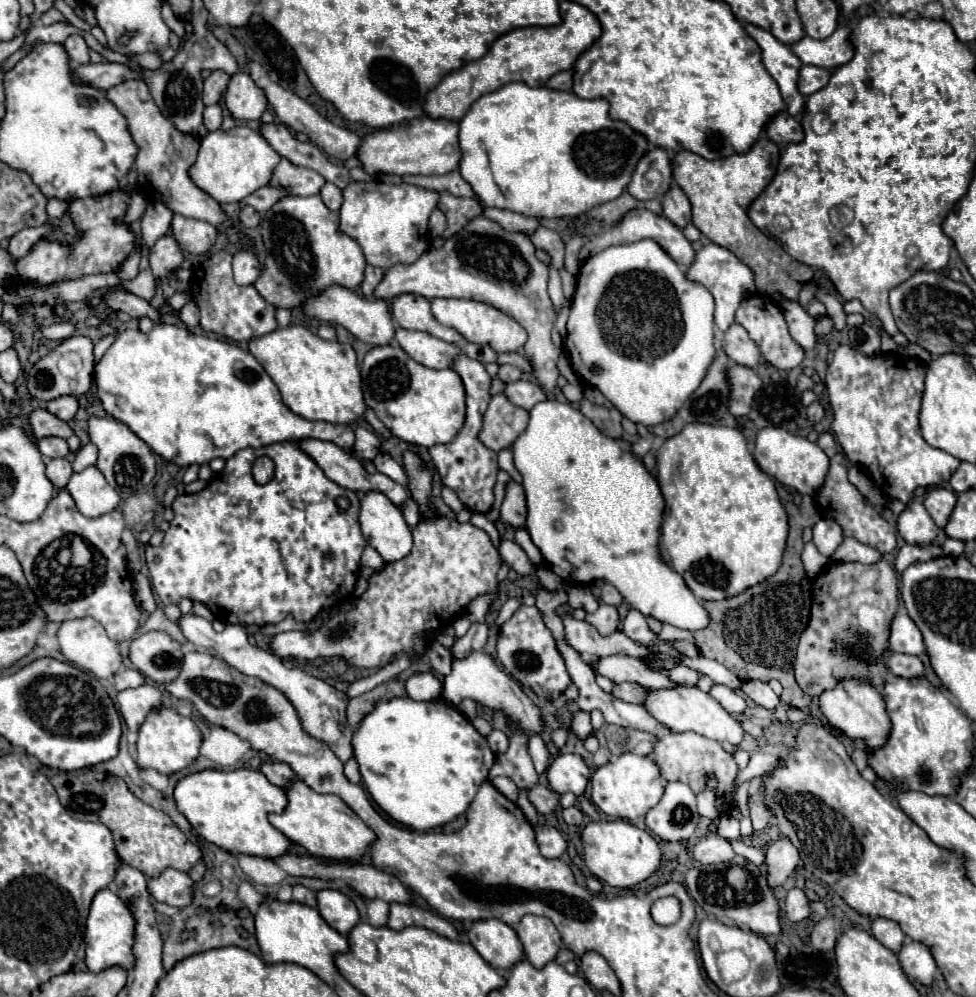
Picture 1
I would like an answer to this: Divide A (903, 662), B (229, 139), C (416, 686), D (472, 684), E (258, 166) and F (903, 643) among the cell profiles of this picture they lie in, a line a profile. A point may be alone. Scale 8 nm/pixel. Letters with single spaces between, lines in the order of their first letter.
A
B E
C
D
F

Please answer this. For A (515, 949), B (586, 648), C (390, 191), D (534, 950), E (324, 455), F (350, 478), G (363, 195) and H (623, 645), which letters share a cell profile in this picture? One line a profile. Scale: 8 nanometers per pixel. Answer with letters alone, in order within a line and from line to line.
A
B H
C G
D
E F

